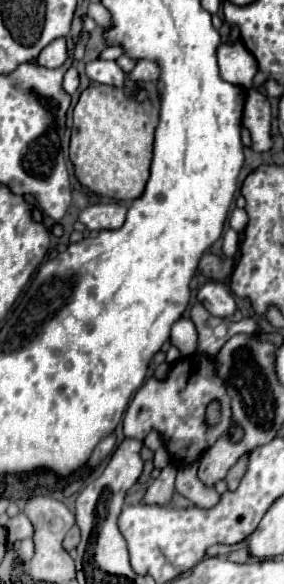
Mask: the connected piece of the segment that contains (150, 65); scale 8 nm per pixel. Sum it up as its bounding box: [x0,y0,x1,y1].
[129,59,159,83]

